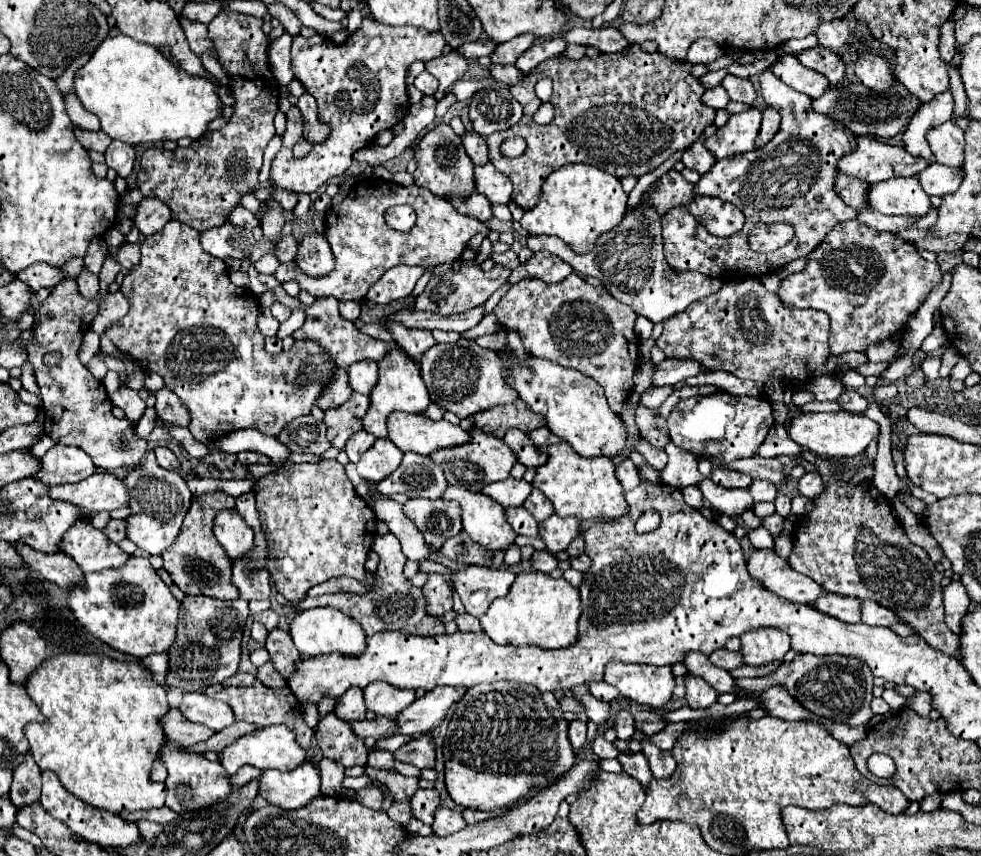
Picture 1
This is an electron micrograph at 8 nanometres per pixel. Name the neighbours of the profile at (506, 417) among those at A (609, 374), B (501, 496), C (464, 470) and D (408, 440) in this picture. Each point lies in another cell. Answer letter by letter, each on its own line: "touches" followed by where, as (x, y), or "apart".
A: apart
B: apart
C: touches (487, 433)
D: touches (464, 429)

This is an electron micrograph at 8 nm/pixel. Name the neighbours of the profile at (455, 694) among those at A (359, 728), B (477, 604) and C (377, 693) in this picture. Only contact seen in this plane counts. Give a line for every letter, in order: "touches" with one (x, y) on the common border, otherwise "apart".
A: touches (397, 725)
B: apart
C: touches (405, 709)

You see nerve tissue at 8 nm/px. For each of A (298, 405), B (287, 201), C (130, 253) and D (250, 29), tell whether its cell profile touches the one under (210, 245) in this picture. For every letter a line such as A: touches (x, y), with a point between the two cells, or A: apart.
A: touches (206, 252)
B: apart
C: apart
D: touches (213, 227)

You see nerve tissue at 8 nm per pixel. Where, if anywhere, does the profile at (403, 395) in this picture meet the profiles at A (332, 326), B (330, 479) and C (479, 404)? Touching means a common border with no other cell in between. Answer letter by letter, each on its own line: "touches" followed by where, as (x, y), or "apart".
A: touches (387, 353)
B: apart
C: touches (427, 392)

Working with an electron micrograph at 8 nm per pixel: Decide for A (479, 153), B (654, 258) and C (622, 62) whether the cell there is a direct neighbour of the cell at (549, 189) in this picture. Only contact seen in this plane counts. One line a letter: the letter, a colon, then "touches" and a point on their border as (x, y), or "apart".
A: apart
B: touches (569, 245)
C: touches (568, 164)

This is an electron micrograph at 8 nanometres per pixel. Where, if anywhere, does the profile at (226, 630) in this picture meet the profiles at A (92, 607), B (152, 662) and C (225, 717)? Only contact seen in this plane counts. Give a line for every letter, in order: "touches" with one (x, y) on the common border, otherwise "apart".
A: touches (176, 626)
B: touches (168, 665)
C: touches (194, 692)

